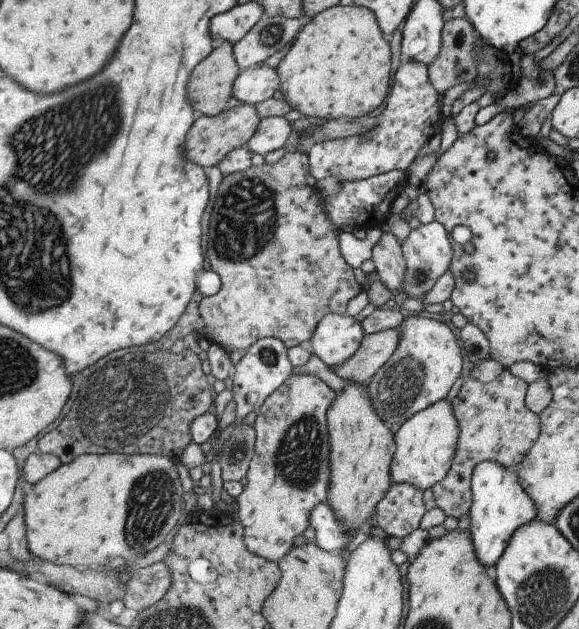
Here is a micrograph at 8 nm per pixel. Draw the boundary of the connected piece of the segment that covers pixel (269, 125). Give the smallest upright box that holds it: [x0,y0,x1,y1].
[247,116,294,156]

